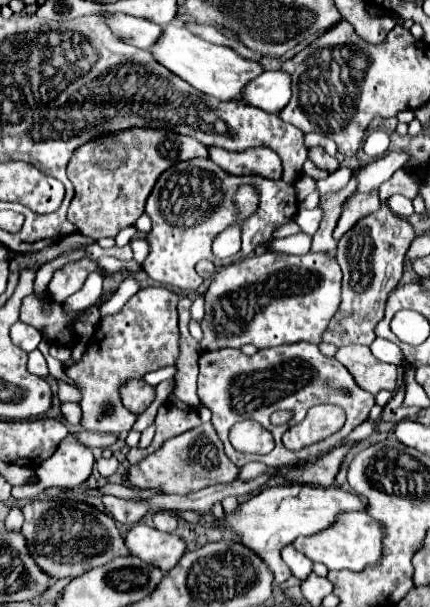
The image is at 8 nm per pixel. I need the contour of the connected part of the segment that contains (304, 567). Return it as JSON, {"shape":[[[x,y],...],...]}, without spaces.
{"shape":[[[289,544],[289,546],[285,546],[285,548],[281,550],[281,558],[283,558],[283,562],[291,568],[293,576],[297,576],[299,580],[303,580],[305,576],[311,574],[313,562],[311,562],[303,552],[297,552],[297,550],[293,548],[293,544]]]}

